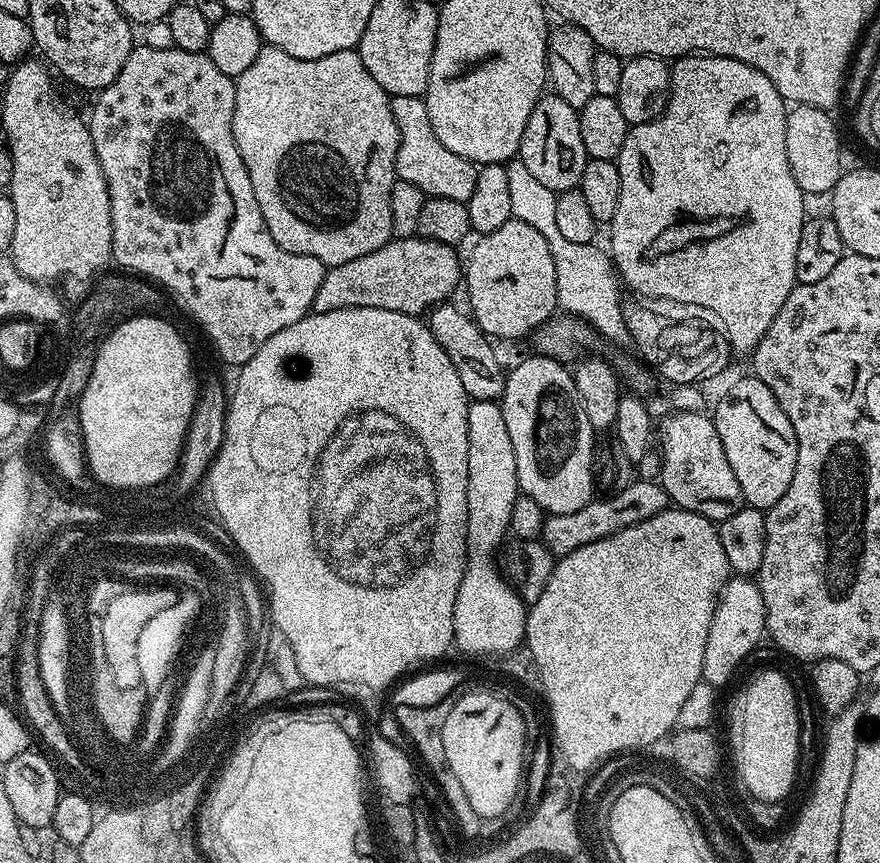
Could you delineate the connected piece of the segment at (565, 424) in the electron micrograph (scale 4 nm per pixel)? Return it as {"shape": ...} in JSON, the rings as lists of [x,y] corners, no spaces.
{"shape":[[[531,355],[513,372],[511,369],[507,373],[502,397],[506,430],[510,430],[510,442],[514,442],[514,462],[518,470],[520,492],[534,498],[534,502],[538,502],[545,513],[571,514],[581,510],[594,498],[591,476],[594,429],[590,418],[586,418],[586,410],[582,410],[572,372],[564,369],[567,367],[551,356]]]}

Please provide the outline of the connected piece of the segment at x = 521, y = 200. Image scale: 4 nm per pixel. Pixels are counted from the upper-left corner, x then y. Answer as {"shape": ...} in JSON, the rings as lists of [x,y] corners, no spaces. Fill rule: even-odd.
{"shape":[[[518,158],[506,167],[506,178],[510,189],[510,210],[515,219],[534,226],[550,246],[554,254],[554,278],[556,279],[556,302],[561,313],[567,314],[585,325],[591,326],[612,344],[620,348],[633,347],[632,335],[628,332],[626,308],[620,305],[620,288],[622,281],[614,271],[612,257],[599,248],[599,243],[583,244],[569,242],[562,235],[558,222],[554,218],[554,206],[557,193],[550,191]]]}

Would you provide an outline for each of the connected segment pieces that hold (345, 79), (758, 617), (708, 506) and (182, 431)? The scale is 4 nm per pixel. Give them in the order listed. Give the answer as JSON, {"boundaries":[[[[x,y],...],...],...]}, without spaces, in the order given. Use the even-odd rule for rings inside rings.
{"boundaries":[[[[264,46],[261,47],[258,58],[254,62],[254,66],[242,70],[242,74],[235,77],[235,81],[236,97],[234,98],[234,118],[232,119],[234,142],[238,146],[238,154],[242,154],[242,162],[246,166],[246,174],[250,174],[250,186],[254,186],[254,198],[258,198],[258,210],[262,210],[262,218],[266,222],[266,226],[270,230],[274,242],[278,242],[278,246],[282,246],[282,250],[286,250],[287,252],[302,254],[310,258],[318,258],[318,262],[322,262],[328,268],[342,266],[342,262],[354,262],[354,258],[362,258],[366,254],[374,254],[374,250],[386,246],[389,240],[393,239],[392,218],[390,214],[390,192],[394,190],[394,186],[398,179],[396,174],[396,159],[398,158],[398,142],[400,141],[400,135],[398,134],[398,122],[394,122],[391,99],[388,93],[382,90],[382,86],[378,86],[378,82],[374,82],[374,74],[370,74],[370,70],[366,70],[366,66],[362,62],[359,51],[342,50],[334,54],[326,54],[326,58],[303,60],[302,58],[294,58],[294,54],[286,54],[286,50],[278,50],[271,46]]],[[[739,574],[729,579],[716,603],[714,618],[710,622],[710,634],[706,634],[706,654],[702,654],[703,683],[713,684],[718,690],[732,680],[740,663],[756,648],[760,639],[765,639],[764,603],[760,585],[755,579]]],[[[673,411],[668,415],[672,416],[658,424],[658,483],[669,501],[677,508],[702,514],[713,522],[738,514],[744,504],[742,486],[738,486],[730,462],[726,462],[726,450],[722,450],[722,438],[718,438],[715,419],[704,412]]],[[[137,314],[131,318],[125,318],[111,329],[112,332],[100,348],[95,351],[96,361],[94,370],[90,376],[90,382],[86,382],[86,390],[81,394],[81,418],[79,424],[82,426],[84,435],[84,449],[88,455],[88,470],[100,484],[113,490],[131,490],[130,488],[148,488],[151,484],[160,484],[176,468],[176,463],[181,463],[182,453],[186,448],[188,439],[188,428],[192,425],[192,414],[198,403],[198,380],[192,377],[192,352],[188,349],[186,341],[180,337],[180,332],[172,324],[159,320],[156,314]]]]}

